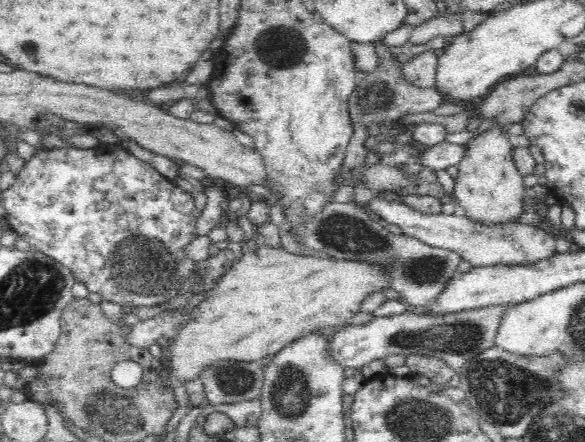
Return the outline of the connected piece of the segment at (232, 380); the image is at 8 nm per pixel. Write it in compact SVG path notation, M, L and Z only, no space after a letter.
M210 361L200 367L196 377L203 383L205 399L211 407L260 398L264 385L258 361Z

